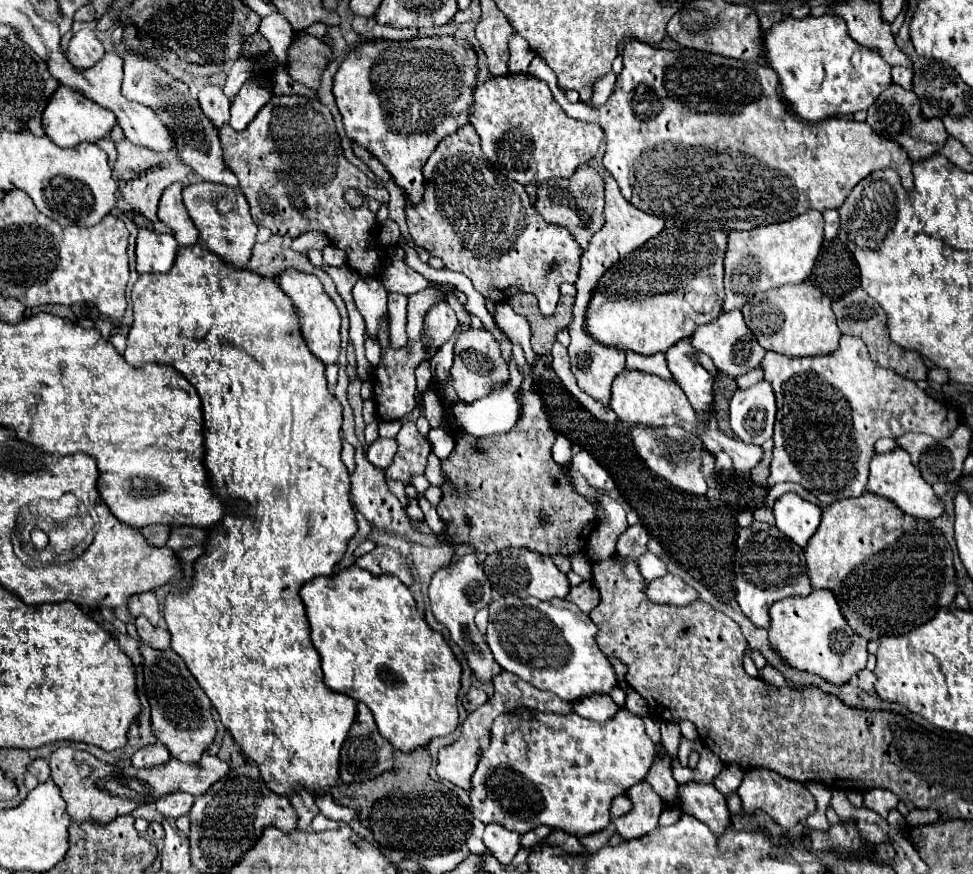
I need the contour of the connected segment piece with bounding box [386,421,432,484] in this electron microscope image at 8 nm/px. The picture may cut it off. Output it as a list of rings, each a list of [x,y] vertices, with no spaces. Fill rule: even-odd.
[[[410,421],[399,431],[396,441],[398,450],[386,470],[386,478],[402,480],[404,484],[408,484],[408,478],[412,474],[424,472],[432,449],[426,437],[417,430],[416,424]]]

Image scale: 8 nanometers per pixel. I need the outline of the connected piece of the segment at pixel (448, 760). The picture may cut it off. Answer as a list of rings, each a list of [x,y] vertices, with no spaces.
[[[466,718],[464,724],[462,724],[460,738],[454,744],[448,744],[448,746],[440,748],[438,766],[436,766],[436,772],[438,772],[438,776],[442,780],[450,780],[452,784],[456,784],[456,786],[460,786],[464,790],[470,790],[470,776],[476,770],[480,752],[490,746],[490,728],[492,728],[492,724],[488,728],[470,728],[470,726],[472,724],[468,724],[468,718]]]

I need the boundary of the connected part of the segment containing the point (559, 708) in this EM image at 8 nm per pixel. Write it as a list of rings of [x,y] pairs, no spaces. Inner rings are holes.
[[[500,672],[500,676],[496,676],[494,696],[478,710],[488,710],[488,720],[492,720],[494,716],[500,716],[518,706],[554,714],[572,712],[572,704],[560,700],[558,696],[552,696],[550,692],[540,692],[538,688],[532,688],[532,684],[524,684],[524,680],[512,676],[512,672]]]

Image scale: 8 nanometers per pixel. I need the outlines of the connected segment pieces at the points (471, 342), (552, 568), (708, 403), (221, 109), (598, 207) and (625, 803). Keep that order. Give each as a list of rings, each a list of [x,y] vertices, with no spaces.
[[[468,330],[456,342],[454,366],[452,366],[450,374],[454,378],[454,390],[458,392],[460,400],[464,400],[464,402],[474,402],[480,396],[490,394],[492,384],[506,382],[510,378],[508,362],[504,360],[504,356],[500,352],[500,342],[490,332],[476,332],[476,330]]]
[[[502,548],[486,556],[482,564],[486,576],[492,582],[492,590],[498,596],[518,596],[518,598],[538,598],[538,600],[552,600],[552,598],[566,598],[570,592],[570,584],[564,572],[544,554],[534,552],[530,548]]]
[[[682,340],[680,344],[674,344],[666,352],[666,360],[673,378],[682,386],[686,396],[688,396],[688,400],[696,412],[698,422],[702,426],[708,426],[710,420],[706,420],[704,414],[708,418],[712,418],[714,378],[696,360],[688,358],[694,352],[696,352],[696,348],[688,346],[688,340]]]
[[[204,86],[198,92],[198,100],[200,100],[200,108],[202,112],[206,112],[212,120],[212,124],[216,128],[222,128],[224,124],[230,122],[230,102],[224,96],[220,86]]]
[[[588,164],[576,168],[570,178],[552,178],[536,188],[538,214],[548,222],[566,228],[582,250],[588,248],[590,238],[604,226],[604,182],[602,176]]]
[[[616,796],[614,800],[612,800],[612,806],[610,806],[610,818],[612,820],[616,820],[618,816],[622,816],[622,814],[626,814],[628,810],[630,810],[630,800],[628,800],[628,796]]]

